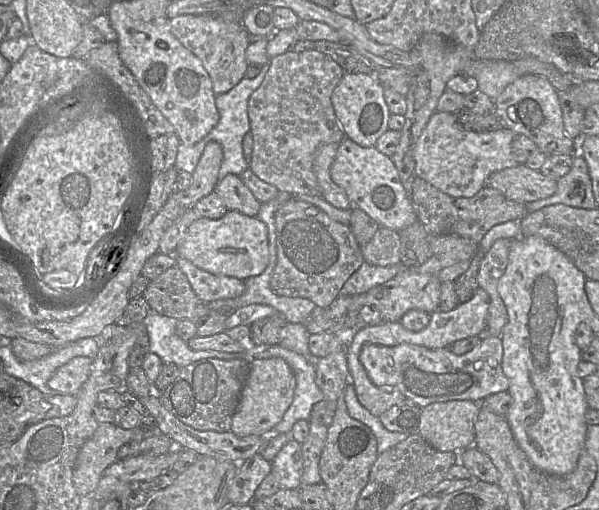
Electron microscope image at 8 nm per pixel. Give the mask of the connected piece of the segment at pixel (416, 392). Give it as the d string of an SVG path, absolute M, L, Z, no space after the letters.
M487 335L484 338L480 339L479 343L469 352L463 354L463 355L455 355L452 352L449 351L448 348L438 348L438 349L428 349L426 347L423 346L419 346L419 345L412 345L412 344L407 344L407 349L411 350L409 352L409 356L410 357L405 357L405 358L410 358L410 366L405 366L402 367L400 366L402 361L400 361L400 359L397 359L394 357L393 352L402 352L402 351L393 351L393 347L389 348L388 347L388 352L389 352L389 358L388 360L388 364L390 366L392 366L393 370L392 370L392 378L395 378L395 382L394 383L390 383L389 380L385 380L385 382L383 383L377 383L374 380L374 377L372 376L372 372L371 370L369 370L369 372L365 369L363 369L366 373L366 375L368 376L369 380L377 387L383 387L383 386L392 386L394 388L397 388L407 399L408 402L414 404L415 406L419 407L420 409L426 407L427 405L431 404L431 403L435 403L435 402L447 402L447 401L455 401L455 400L470 400L473 401L475 403L480 403L481 401L483 401L486 397L488 397L489 395L498 393L498 392L502 392L502 391L508 391L509 388L509 382L507 377L504 375L503 370L502 370L502 358L503 358L503 346L502 346L502 340L501 338L498 336L490 336Z

